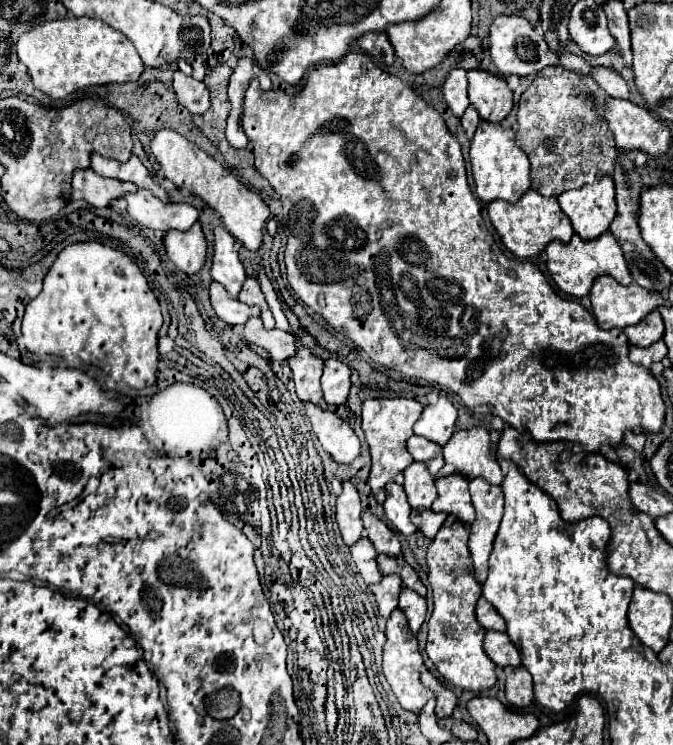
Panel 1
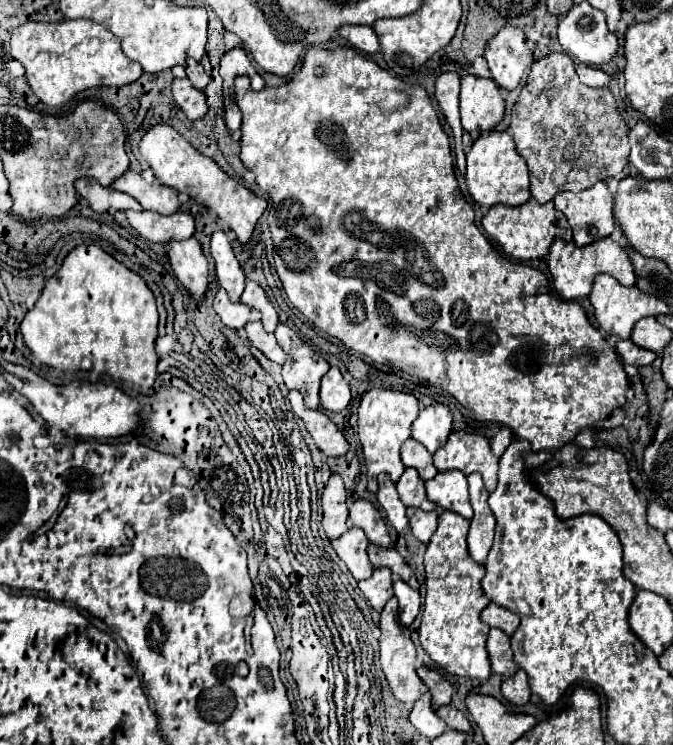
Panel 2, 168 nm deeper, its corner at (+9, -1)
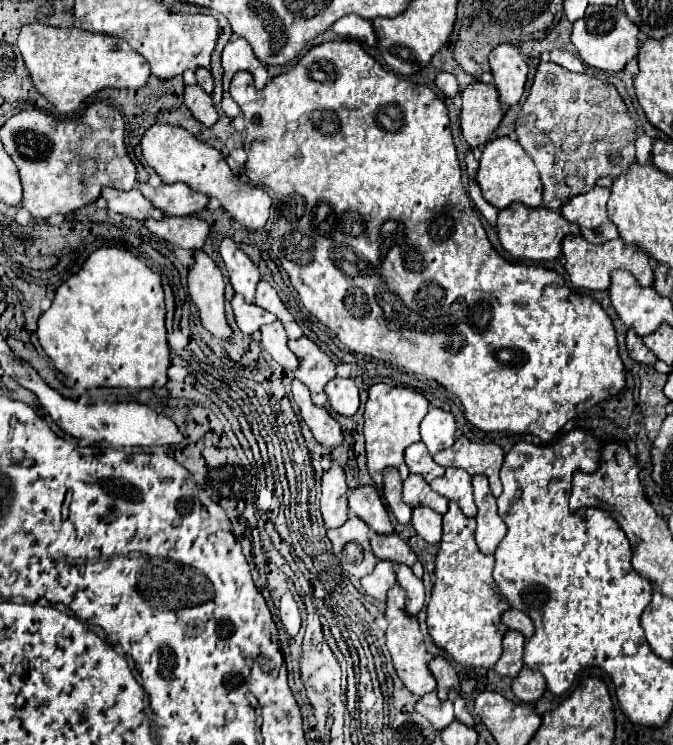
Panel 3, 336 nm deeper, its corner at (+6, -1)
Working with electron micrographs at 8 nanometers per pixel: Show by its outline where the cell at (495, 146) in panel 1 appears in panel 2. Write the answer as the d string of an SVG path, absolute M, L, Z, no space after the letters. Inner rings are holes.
M483 133L467 153L467 191L469 195L483 207L493 207L497 203L503 205L523 205L529 201L529 175L525 159L515 151L513 137L509 133Z

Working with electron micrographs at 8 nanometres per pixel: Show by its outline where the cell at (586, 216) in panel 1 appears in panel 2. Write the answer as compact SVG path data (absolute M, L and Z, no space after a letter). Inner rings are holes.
M605 181L579 193L561 193L553 199L555 209L561 211L571 229L573 241L583 247L601 237L609 237L615 229L613 221L613 195Z

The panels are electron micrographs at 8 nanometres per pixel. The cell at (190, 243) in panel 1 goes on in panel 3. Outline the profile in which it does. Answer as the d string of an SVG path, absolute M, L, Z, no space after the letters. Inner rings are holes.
M196 251L196 261L188 273L188 291L192 301L198 307L198 315L202 325L224 341L232 339L232 329L226 321L224 311L224 277L218 265L204 253Z

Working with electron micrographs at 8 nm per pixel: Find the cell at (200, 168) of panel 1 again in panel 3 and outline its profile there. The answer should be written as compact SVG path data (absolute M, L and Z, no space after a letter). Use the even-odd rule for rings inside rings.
M152 125L142 137L142 155L164 183L182 181L194 191L218 199L222 207L232 215L232 219L246 225L248 229L262 229L268 221L272 207L270 195L262 187L242 183L240 177L228 167L220 151L198 141L190 131L174 125Z

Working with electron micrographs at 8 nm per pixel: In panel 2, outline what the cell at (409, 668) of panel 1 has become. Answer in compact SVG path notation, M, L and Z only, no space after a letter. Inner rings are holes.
M391 597L385 605L385 609L381 611L381 623L379 623L379 629L381 629L381 637L379 637L379 649L381 649L381 669L387 677L387 683L391 687L391 693L397 701L401 703L407 703L407 705L413 705L421 695L427 693L427 687L423 685L423 681L417 677L415 673L415 645L411 641L411 633L407 627L401 627L399 619L397 619L399 611L397 611L397 599Z

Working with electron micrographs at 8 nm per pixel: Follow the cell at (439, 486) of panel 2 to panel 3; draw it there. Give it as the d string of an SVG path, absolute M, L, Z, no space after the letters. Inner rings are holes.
M450 467L446 469L444 477L438 477L430 483L430 487L444 495L450 501L456 501L460 505L460 509L464 511L466 517L474 517L476 515L476 505L474 505L474 497L472 497L472 483L470 483L470 475L464 469L458 467Z

